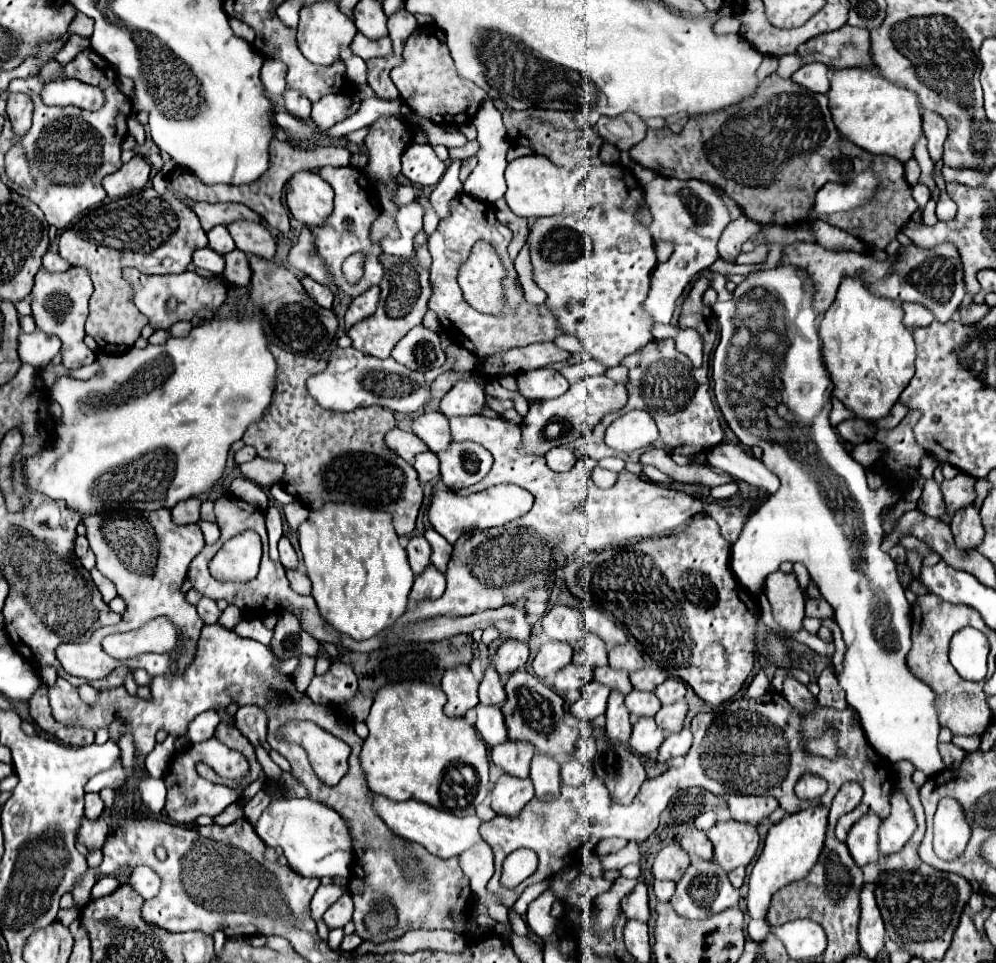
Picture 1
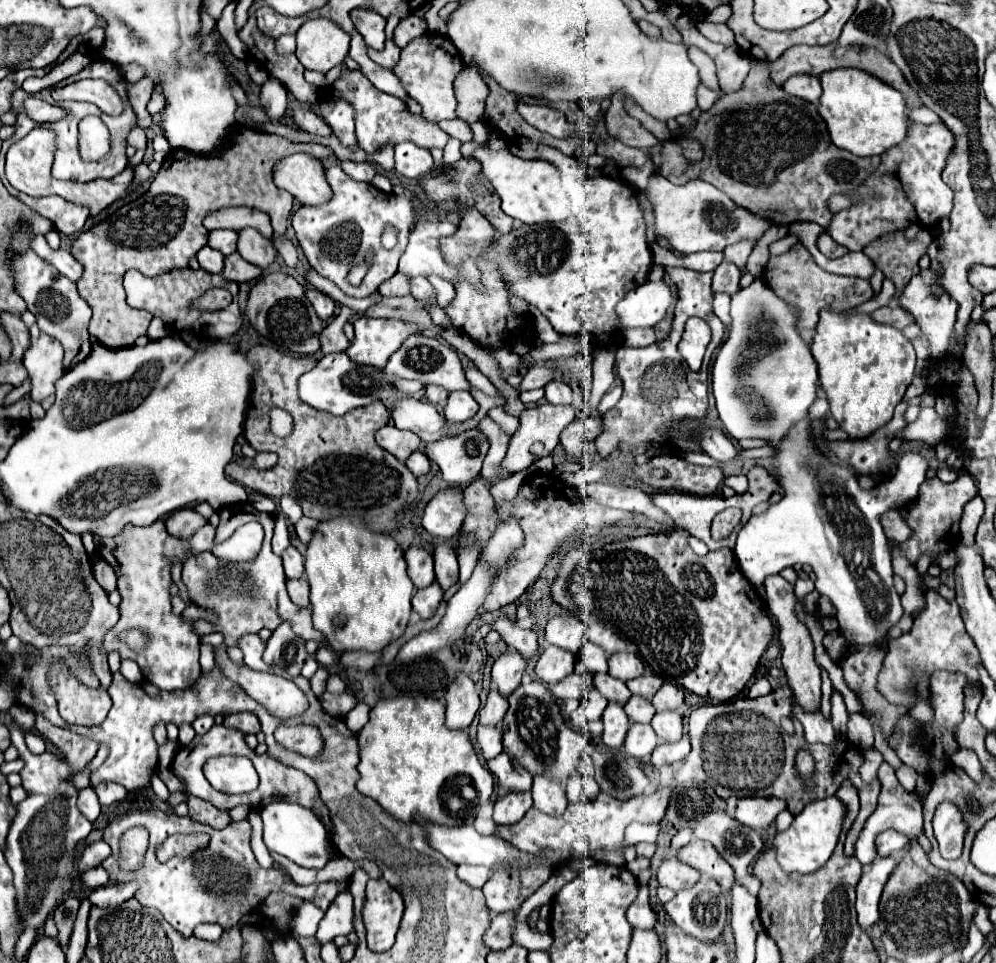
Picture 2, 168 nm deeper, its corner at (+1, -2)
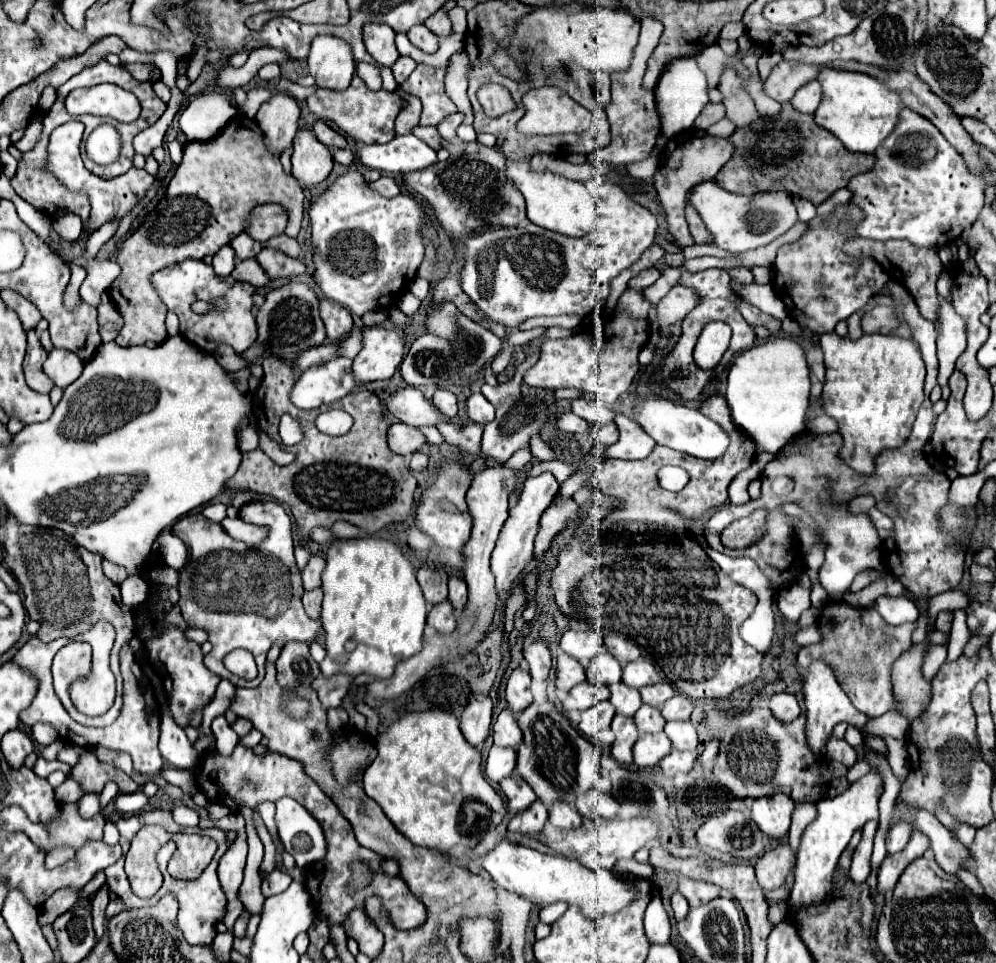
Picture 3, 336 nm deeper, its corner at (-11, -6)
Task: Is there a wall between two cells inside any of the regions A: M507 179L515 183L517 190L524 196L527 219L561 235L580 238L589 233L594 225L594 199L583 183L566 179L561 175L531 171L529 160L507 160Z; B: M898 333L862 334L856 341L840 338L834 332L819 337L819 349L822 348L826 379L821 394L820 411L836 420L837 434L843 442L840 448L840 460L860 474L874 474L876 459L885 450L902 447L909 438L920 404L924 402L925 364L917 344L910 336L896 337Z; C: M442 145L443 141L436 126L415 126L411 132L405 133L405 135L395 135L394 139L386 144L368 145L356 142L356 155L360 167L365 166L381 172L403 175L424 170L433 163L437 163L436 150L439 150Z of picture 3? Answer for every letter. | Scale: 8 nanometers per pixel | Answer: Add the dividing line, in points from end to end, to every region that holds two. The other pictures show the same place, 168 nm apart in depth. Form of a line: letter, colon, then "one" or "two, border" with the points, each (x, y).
A: one
B: one
C: two, border (412, 131), (423, 140), (435, 150)

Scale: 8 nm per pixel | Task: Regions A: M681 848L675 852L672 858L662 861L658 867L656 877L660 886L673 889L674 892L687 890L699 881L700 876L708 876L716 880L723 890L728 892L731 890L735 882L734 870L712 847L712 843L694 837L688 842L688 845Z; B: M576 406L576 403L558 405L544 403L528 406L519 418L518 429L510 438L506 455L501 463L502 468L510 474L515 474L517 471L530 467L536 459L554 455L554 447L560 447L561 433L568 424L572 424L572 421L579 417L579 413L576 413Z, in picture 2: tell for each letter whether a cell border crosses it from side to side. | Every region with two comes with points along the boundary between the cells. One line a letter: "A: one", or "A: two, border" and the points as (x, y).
A: two, border (675, 854), (681, 862), (693, 866), (701, 875)
B: one

